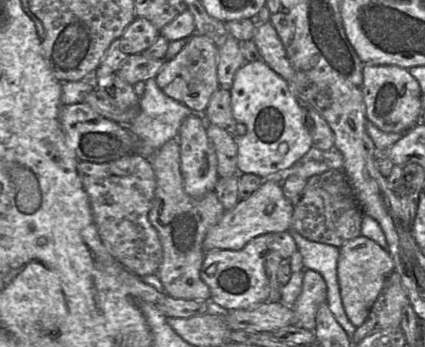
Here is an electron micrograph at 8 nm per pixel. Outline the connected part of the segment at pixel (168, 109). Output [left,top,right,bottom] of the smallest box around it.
[129,77,194,157]

